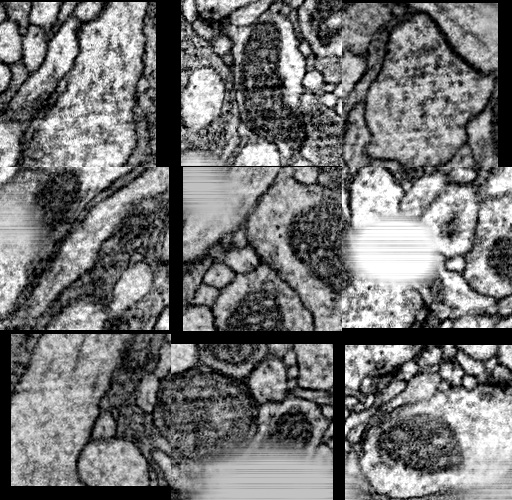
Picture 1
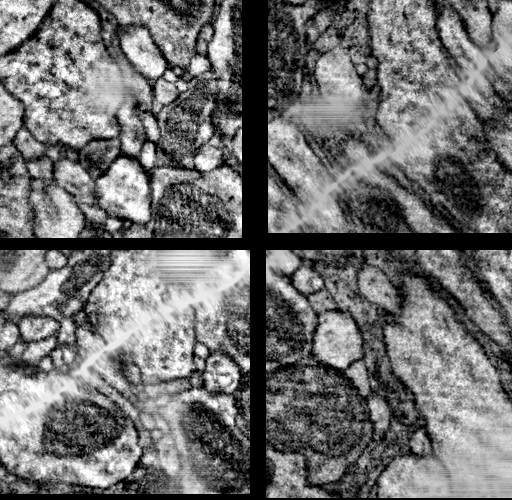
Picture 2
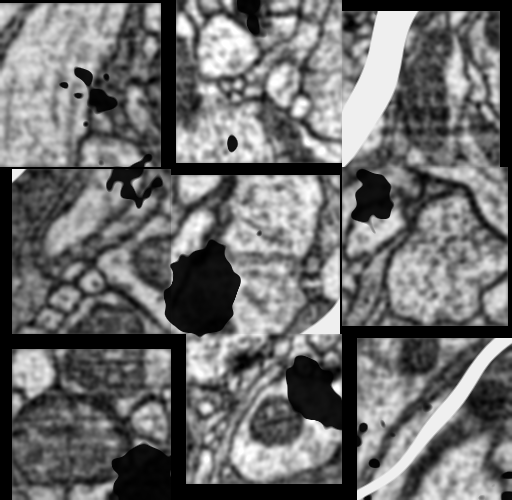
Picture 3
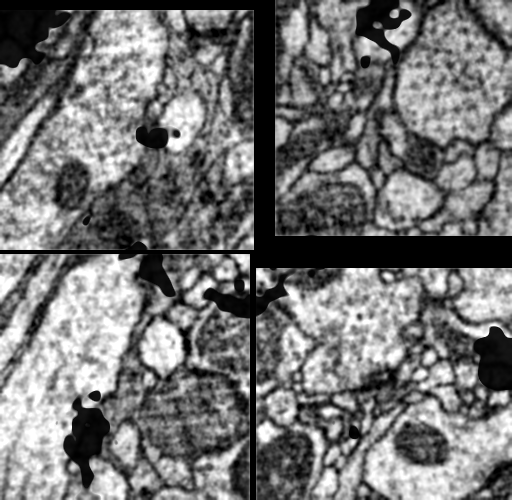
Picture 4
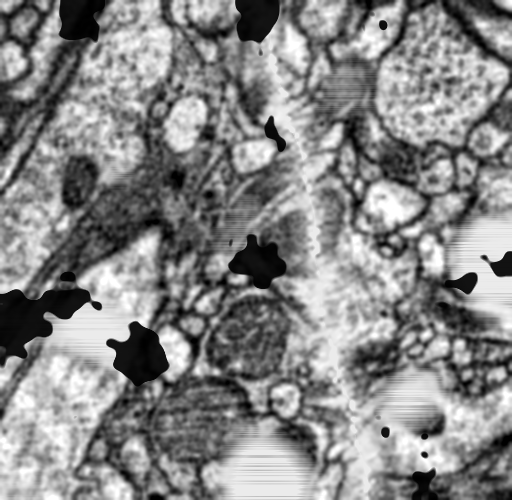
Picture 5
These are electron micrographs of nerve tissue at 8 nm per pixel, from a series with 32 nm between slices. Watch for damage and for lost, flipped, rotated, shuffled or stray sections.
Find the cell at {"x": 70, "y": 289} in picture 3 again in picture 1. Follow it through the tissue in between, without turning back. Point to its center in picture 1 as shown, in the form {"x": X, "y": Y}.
{"x": 219, "y": 276}

